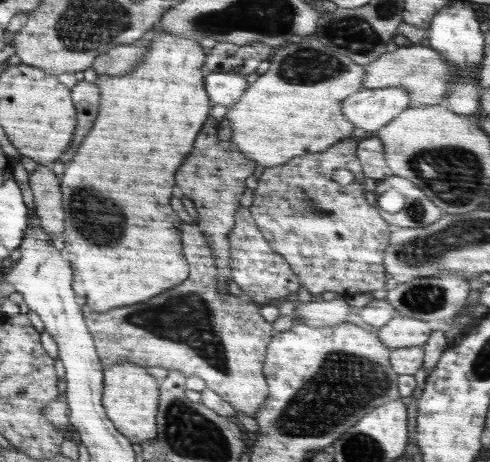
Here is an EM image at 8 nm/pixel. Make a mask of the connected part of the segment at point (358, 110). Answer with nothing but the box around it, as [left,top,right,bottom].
[343,88,411,132]

